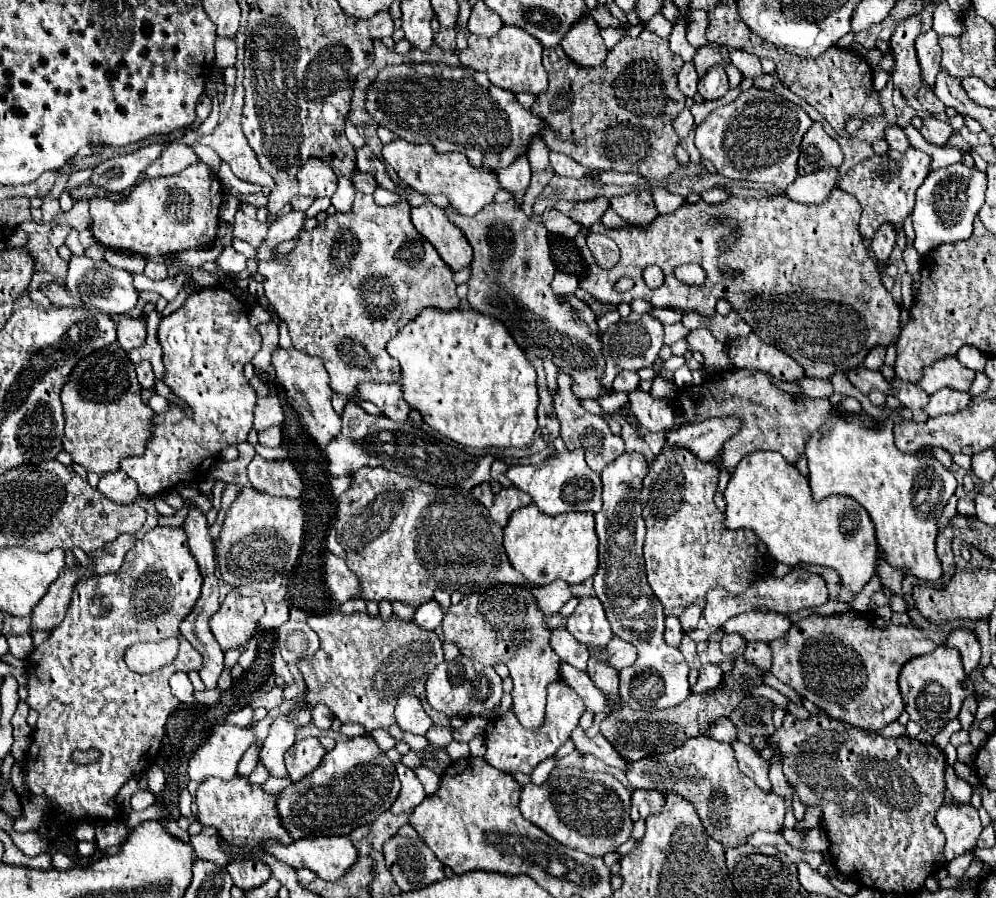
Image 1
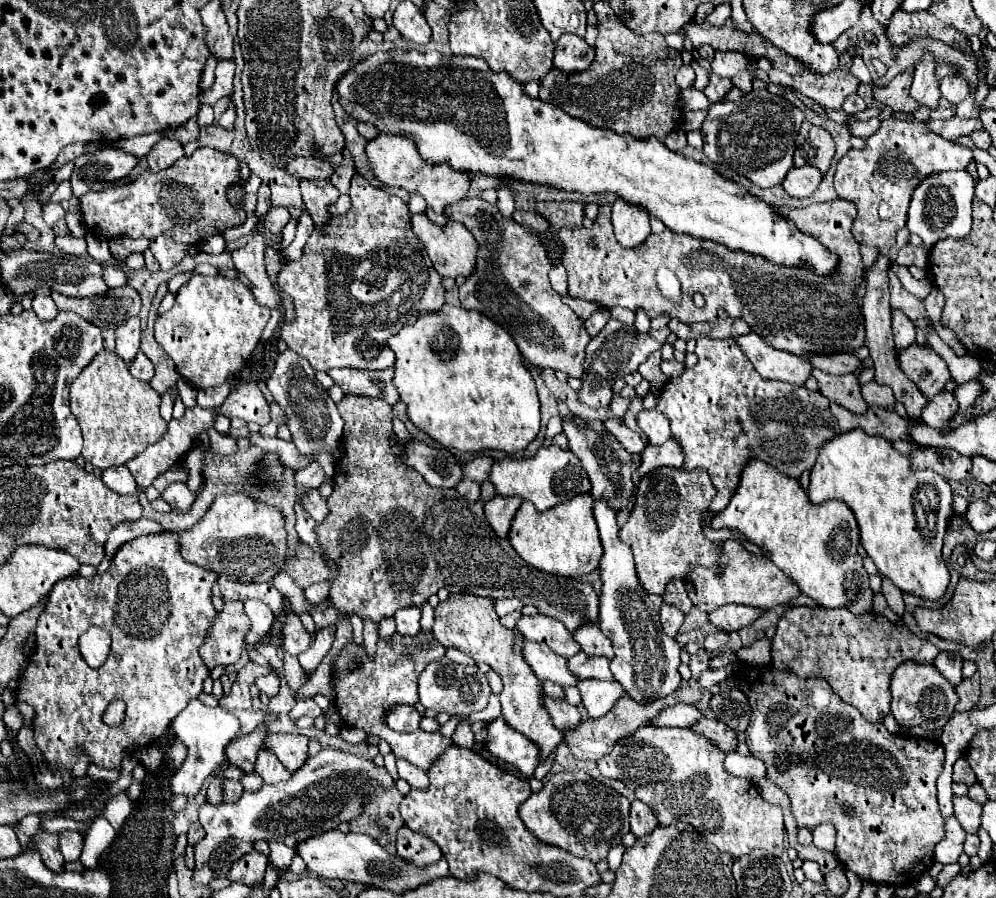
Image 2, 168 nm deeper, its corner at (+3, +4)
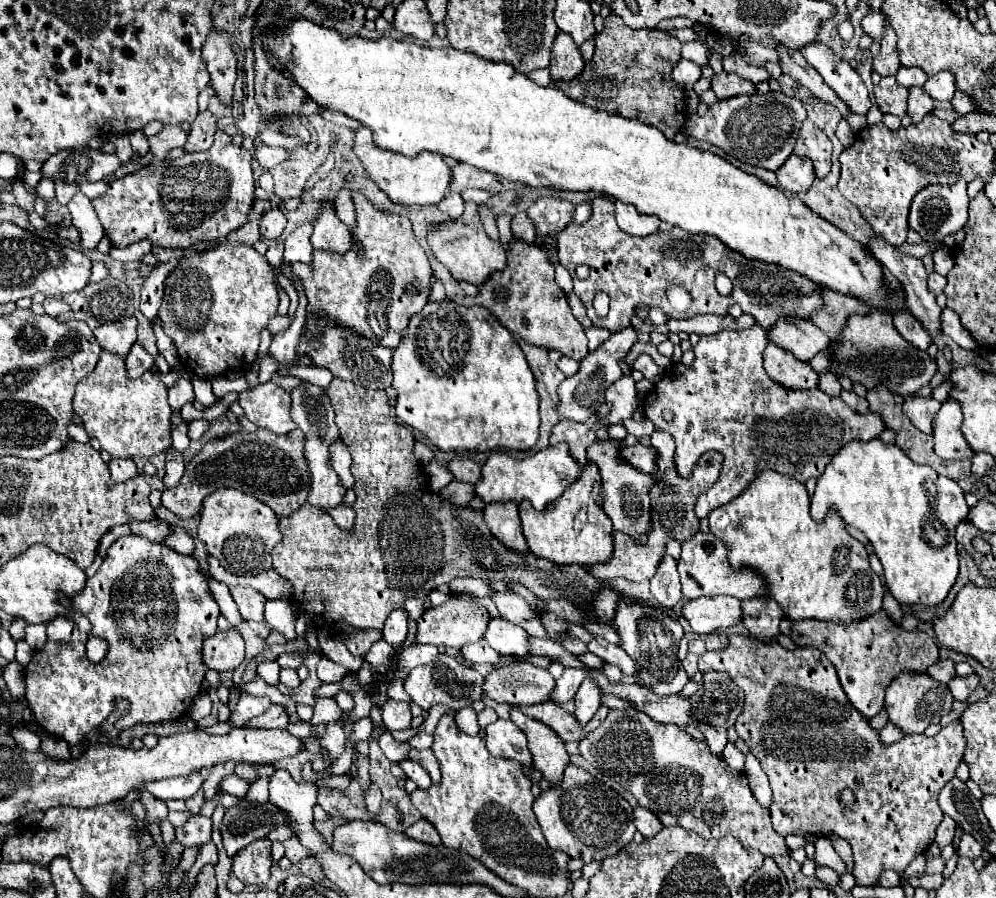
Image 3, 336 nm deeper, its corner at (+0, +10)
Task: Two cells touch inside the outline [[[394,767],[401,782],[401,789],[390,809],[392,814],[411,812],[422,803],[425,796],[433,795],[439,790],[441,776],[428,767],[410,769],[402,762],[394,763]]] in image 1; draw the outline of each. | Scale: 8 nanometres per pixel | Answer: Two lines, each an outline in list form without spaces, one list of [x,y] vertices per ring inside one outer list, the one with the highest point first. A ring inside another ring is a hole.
[[[394,763],[394,767],[401,782],[399,796],[393,803],[390,812],[392,814],[402,814],[411,812],[417,805],[420,805],[425,799],[426,793],[421,785],[417,775],[403,763]]]
[[[422,766],[415,767],[412,771],[417,775],[417,779],[419,779],[421,785],[423,785],[426,796],[433,795],[439,790],[441,776],[437,775],[435,771]]]

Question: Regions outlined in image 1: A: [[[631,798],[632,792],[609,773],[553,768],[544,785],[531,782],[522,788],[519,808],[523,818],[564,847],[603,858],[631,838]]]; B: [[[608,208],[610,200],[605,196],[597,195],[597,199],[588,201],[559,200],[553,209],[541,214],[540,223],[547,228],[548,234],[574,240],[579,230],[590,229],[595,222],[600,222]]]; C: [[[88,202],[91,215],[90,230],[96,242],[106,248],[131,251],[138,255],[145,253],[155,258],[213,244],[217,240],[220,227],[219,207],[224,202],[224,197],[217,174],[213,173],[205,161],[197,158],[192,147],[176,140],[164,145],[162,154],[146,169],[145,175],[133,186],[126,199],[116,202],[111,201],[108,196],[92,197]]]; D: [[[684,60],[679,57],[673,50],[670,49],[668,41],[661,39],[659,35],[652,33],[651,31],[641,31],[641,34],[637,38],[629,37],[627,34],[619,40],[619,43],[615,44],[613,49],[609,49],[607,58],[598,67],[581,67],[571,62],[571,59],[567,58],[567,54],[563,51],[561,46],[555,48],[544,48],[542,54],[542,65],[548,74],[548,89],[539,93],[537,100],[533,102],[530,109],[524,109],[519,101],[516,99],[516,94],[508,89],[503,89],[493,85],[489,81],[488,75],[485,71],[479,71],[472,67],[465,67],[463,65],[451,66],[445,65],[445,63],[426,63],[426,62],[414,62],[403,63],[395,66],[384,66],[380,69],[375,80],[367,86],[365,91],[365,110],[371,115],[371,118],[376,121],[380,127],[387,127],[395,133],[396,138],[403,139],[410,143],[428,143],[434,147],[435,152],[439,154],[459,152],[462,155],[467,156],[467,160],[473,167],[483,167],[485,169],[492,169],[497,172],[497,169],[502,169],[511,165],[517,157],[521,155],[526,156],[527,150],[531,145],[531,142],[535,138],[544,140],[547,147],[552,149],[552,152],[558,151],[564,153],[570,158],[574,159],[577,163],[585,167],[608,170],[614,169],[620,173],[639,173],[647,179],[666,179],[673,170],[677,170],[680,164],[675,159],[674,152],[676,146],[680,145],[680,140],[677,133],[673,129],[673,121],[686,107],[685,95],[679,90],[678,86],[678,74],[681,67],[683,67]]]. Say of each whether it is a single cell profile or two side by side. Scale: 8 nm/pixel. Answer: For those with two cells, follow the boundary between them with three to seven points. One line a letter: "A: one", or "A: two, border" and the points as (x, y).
A: one
B: two, border (554, 207), (568, 216), (582, 227)
C: two, border (197, 160), (194, 160), (176, 174), (154, 177), (143, 176)
D: two, border (529, 110), (534, 112), (547, 126), (541, 134), (542, 138)

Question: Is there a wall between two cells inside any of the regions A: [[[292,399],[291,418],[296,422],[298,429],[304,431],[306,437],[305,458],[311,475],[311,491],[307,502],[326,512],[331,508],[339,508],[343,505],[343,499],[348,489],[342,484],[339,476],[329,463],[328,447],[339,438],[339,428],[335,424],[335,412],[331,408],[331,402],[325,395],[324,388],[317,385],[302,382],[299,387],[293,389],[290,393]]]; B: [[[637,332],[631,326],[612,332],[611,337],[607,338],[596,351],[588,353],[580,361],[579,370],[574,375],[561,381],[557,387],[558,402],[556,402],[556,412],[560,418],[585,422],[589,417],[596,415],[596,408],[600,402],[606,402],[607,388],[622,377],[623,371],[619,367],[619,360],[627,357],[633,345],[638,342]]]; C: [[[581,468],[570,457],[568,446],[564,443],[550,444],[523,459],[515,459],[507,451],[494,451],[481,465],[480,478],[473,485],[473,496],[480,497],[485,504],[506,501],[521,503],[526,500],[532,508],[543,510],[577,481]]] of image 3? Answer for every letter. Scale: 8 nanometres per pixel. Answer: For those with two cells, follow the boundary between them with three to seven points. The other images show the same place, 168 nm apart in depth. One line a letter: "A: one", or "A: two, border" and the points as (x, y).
A: one
B: one
C: one

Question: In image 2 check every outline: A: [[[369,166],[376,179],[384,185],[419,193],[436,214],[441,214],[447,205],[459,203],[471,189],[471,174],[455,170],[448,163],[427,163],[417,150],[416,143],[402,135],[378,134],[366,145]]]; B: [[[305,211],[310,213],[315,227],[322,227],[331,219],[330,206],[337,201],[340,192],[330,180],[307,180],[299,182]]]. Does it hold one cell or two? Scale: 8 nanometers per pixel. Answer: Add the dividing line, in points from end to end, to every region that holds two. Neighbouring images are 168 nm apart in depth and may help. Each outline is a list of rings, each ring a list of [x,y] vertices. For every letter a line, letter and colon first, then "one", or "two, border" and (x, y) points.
A: one
B: one

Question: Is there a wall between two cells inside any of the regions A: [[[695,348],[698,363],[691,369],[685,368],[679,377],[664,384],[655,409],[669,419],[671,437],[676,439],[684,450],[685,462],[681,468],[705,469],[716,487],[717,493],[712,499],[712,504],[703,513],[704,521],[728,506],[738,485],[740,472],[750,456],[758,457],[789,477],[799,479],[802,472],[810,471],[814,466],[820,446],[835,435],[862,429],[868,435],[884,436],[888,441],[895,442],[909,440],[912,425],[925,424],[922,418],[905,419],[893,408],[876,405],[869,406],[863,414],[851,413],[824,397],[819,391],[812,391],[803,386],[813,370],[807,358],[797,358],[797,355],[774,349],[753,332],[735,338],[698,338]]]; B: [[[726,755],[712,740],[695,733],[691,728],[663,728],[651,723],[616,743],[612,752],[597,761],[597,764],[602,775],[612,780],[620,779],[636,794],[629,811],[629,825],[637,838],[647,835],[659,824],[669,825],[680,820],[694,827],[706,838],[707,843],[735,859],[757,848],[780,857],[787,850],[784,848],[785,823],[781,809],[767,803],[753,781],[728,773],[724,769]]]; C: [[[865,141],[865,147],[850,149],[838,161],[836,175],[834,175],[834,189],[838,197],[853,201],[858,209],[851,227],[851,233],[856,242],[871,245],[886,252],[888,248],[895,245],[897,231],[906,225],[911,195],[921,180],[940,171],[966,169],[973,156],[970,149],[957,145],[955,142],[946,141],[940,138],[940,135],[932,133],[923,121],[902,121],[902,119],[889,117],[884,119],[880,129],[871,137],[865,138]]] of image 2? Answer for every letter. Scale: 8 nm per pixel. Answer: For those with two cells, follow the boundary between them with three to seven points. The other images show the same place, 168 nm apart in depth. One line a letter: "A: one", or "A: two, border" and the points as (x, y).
A: two, border (735, 338), (735, 343), (761, 377), (783, 380), (802, 386)
B: two, border (636, 799), (641, 800), (652, 811), (659, 823)
C: one

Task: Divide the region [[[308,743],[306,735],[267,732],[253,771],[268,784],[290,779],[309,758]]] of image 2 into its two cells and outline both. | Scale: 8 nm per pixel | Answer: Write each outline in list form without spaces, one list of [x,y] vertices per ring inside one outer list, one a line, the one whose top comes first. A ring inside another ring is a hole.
[[[267,732],[263,744],[275,753],[290,774],[300,769],[309,758],[306,735]]]
[[[263,745],[258,751],[254,772],[261,776],[264,783],[273,784],[290,779],[291,774],[284,768],[281,761],[276,758],[275,753]]]

